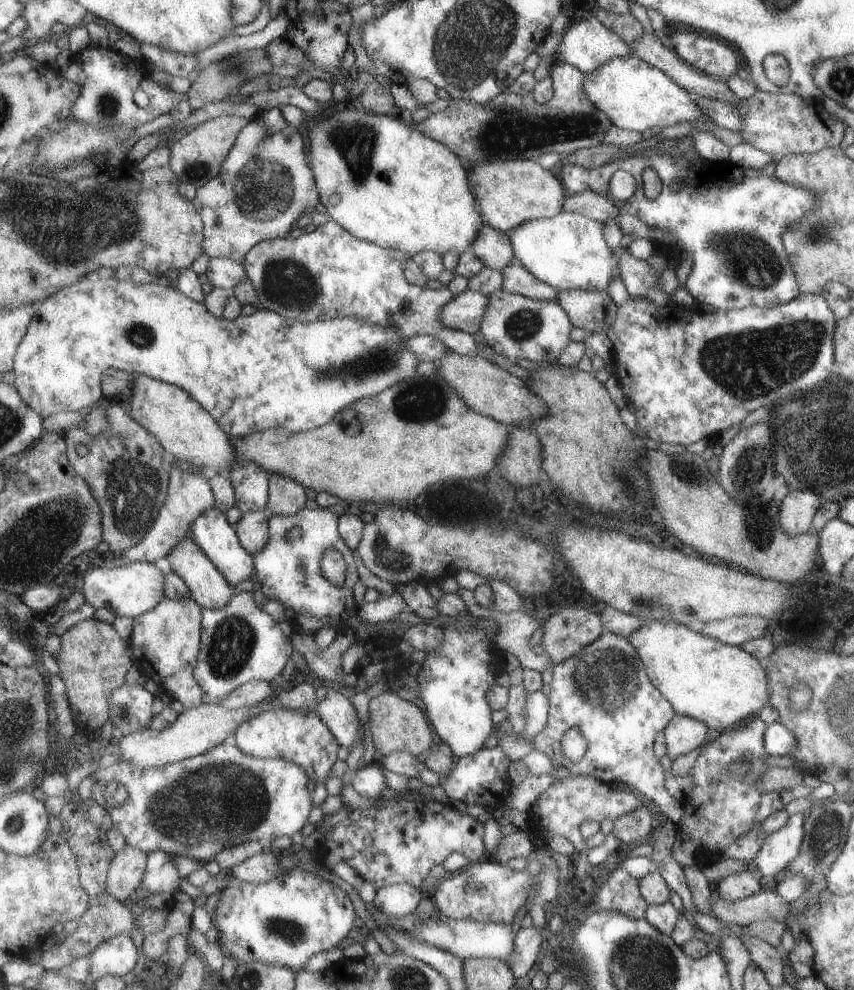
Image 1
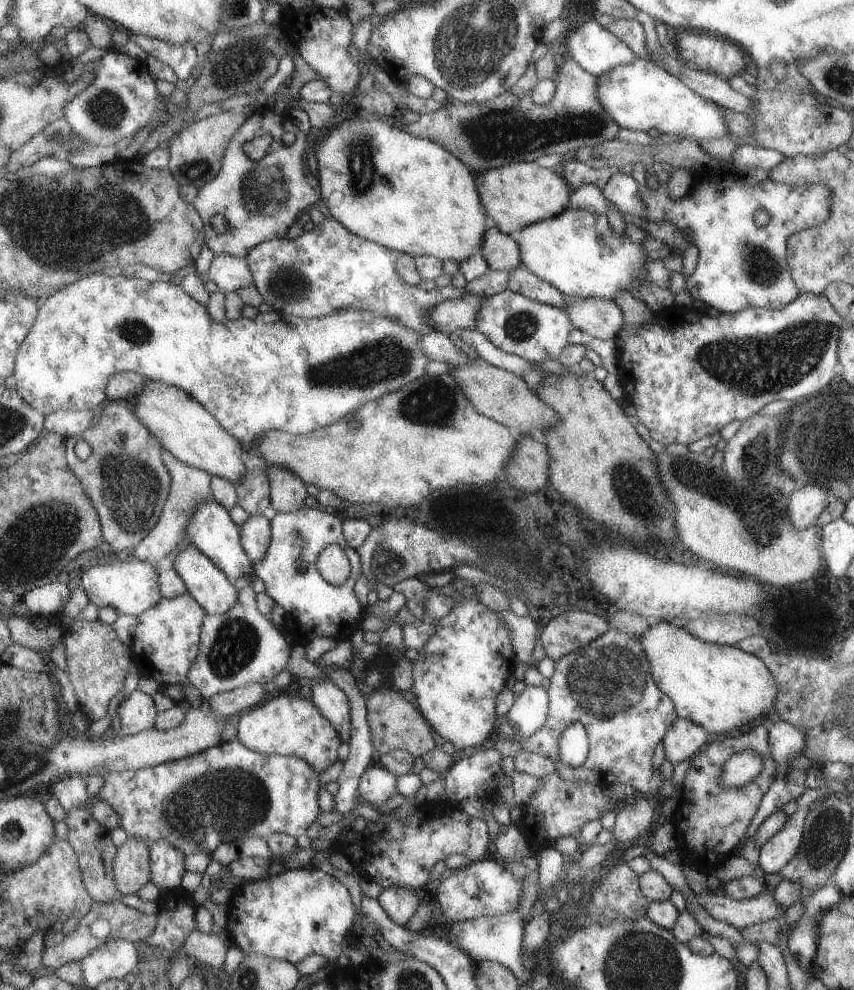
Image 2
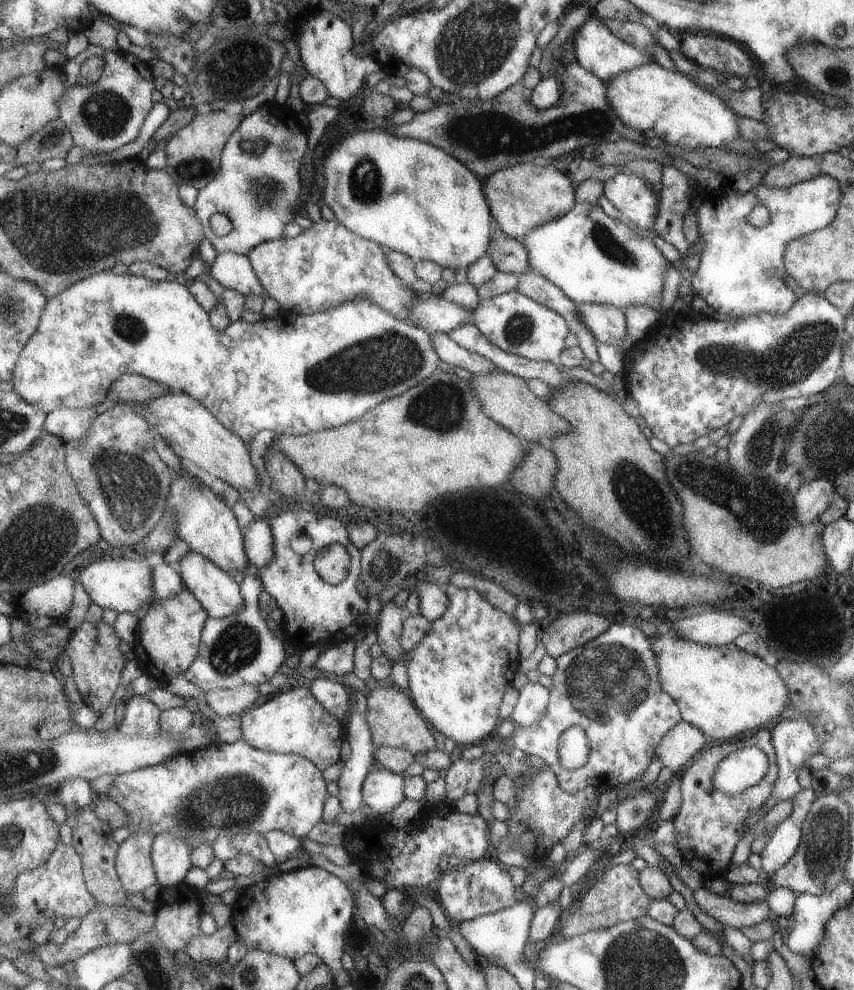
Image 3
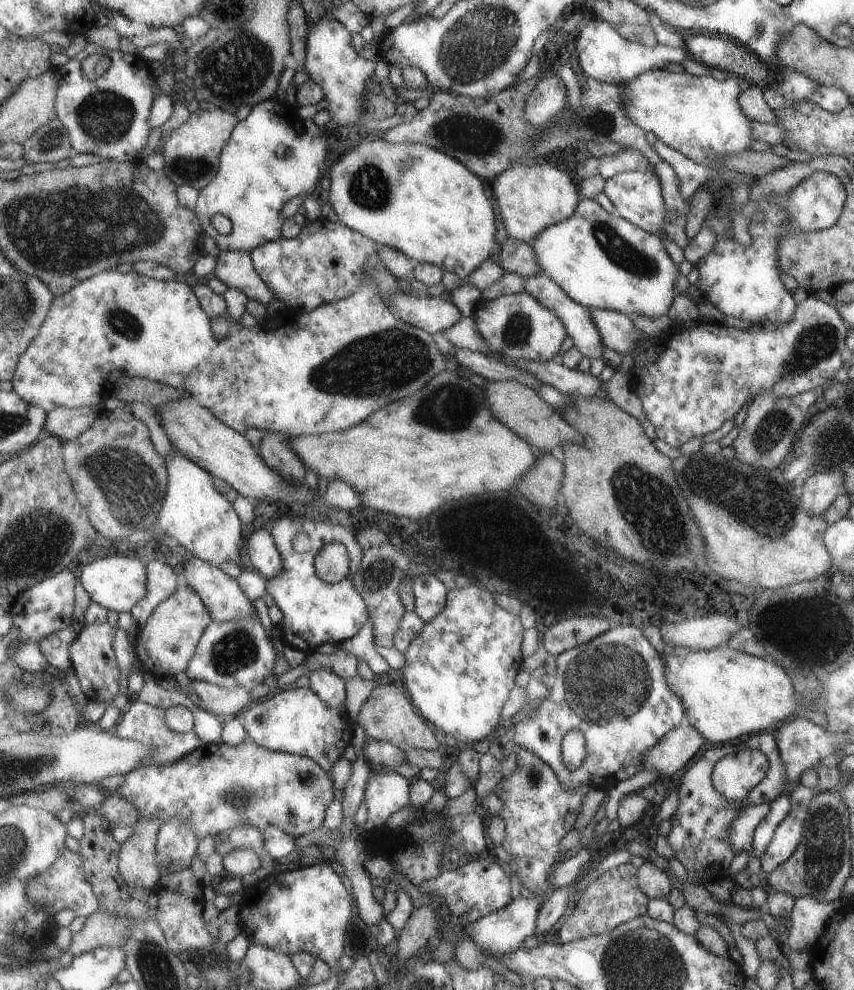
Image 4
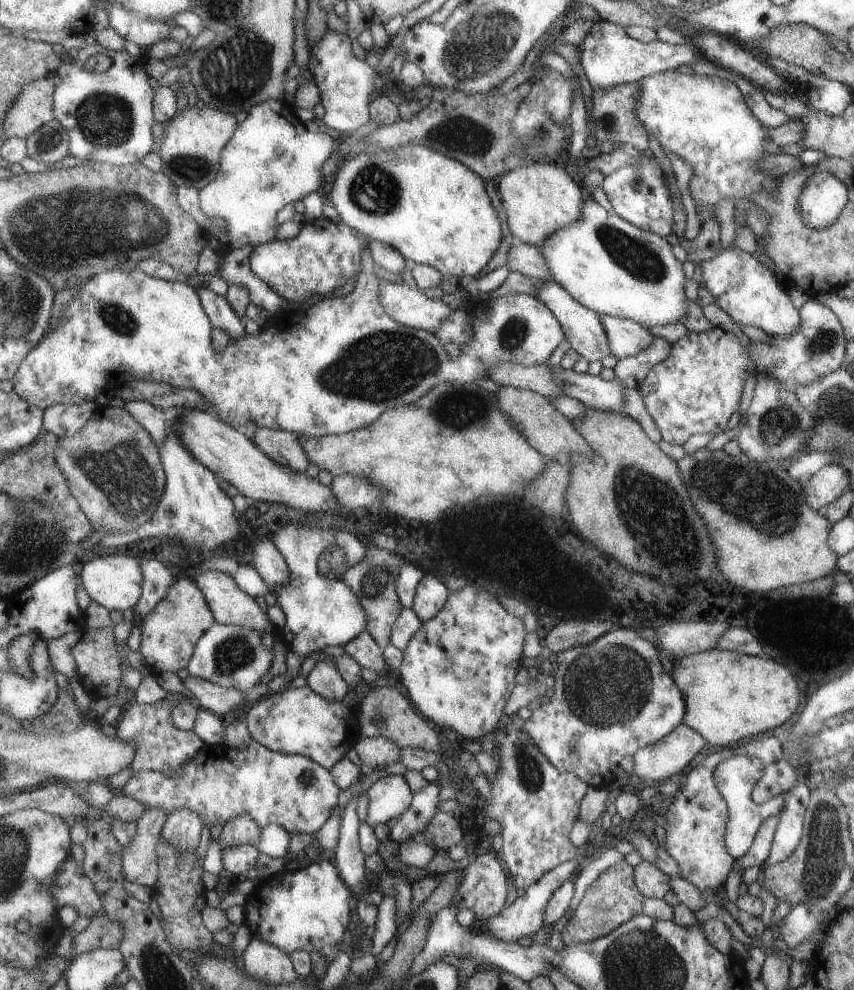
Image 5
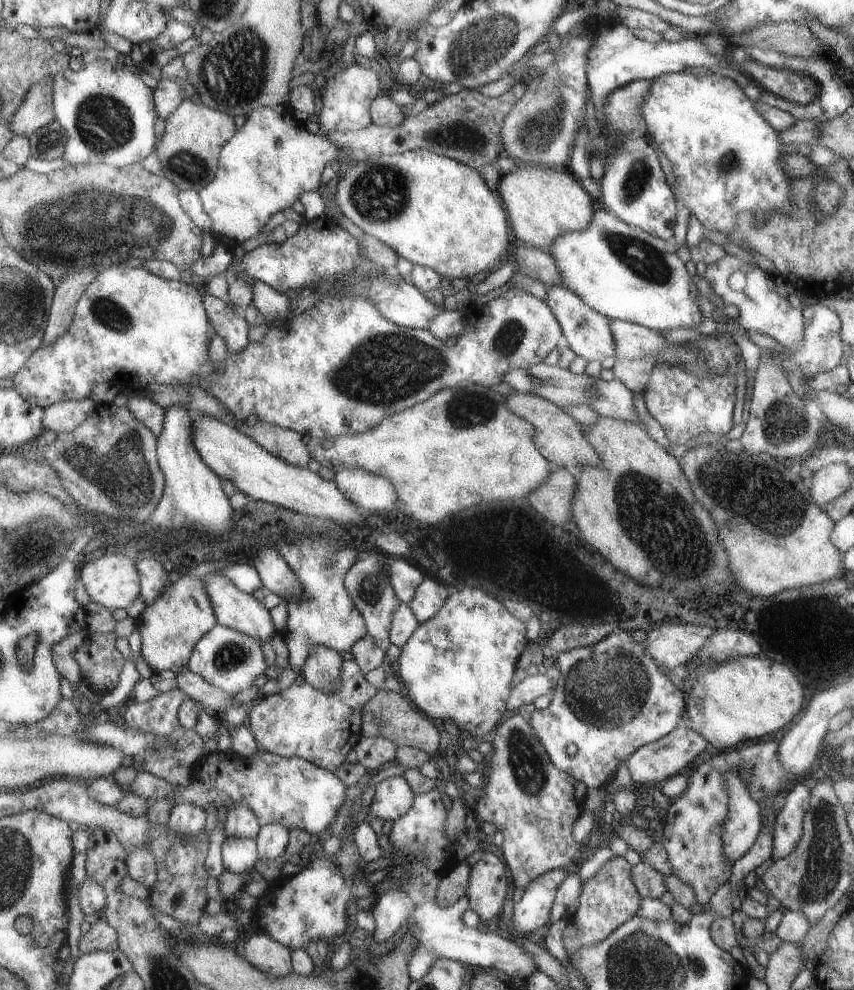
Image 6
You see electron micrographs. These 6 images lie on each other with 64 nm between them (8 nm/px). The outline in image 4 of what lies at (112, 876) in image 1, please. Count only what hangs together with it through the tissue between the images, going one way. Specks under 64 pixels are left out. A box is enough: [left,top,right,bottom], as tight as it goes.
[120,817,163,890]

